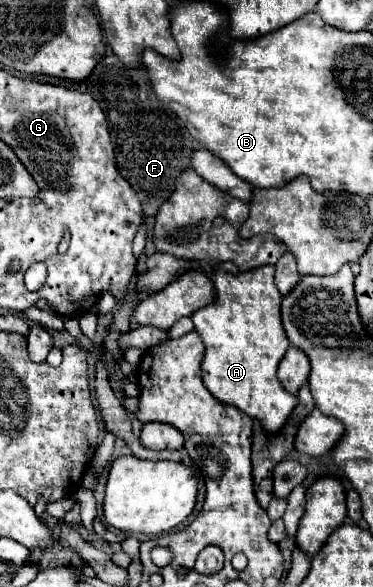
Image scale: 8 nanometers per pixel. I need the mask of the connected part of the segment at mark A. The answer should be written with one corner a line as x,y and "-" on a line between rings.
260,266
248,272
224,272
220,268
214,268
210,280
214,284
214,300
190,316
194,322
194,330
200,334
206,346
202,360
204,384
220,402
232,404
248,416
258,418
266,432
278,432
290,416
292,408
298,404
298,400
296,396
288,394
276,378
278,364
284,358
290,344
284,336
284,328
280,322
282,296
274,284
274,266

